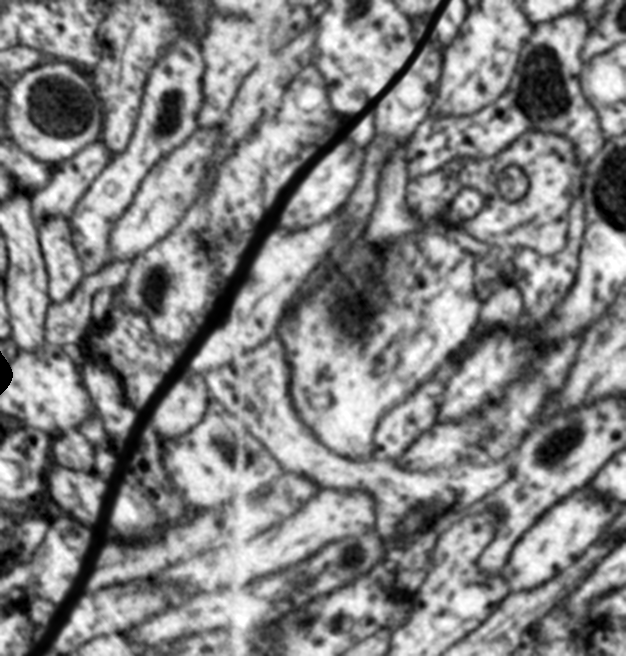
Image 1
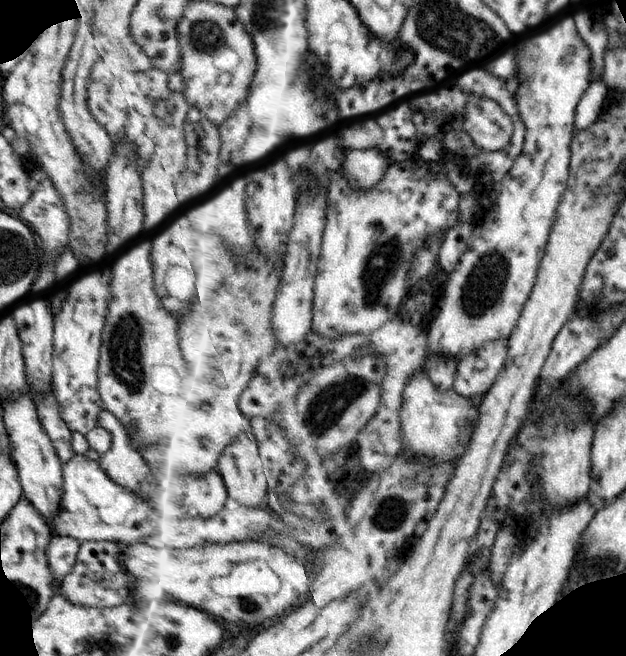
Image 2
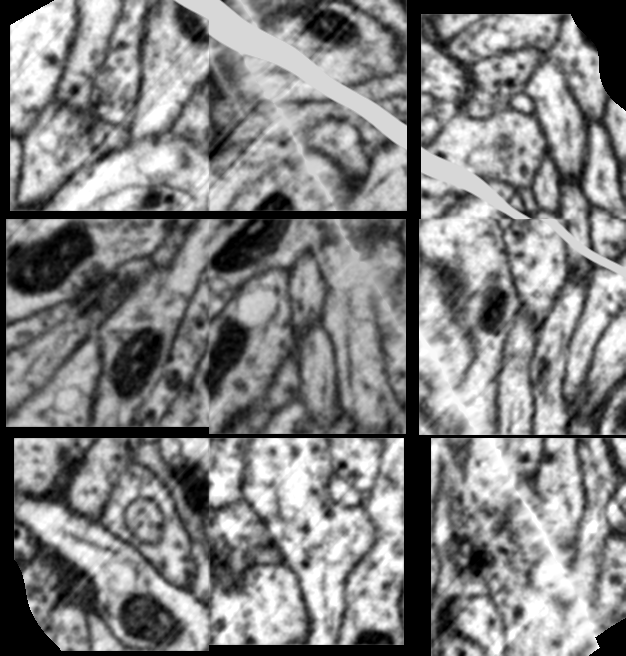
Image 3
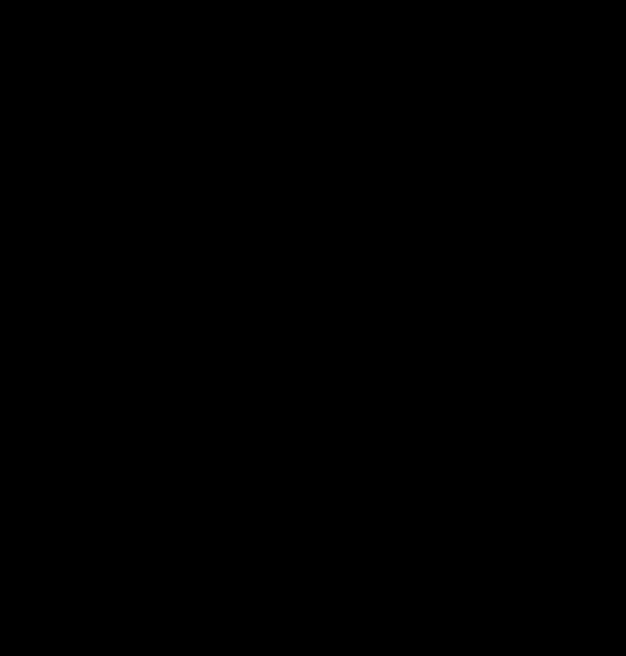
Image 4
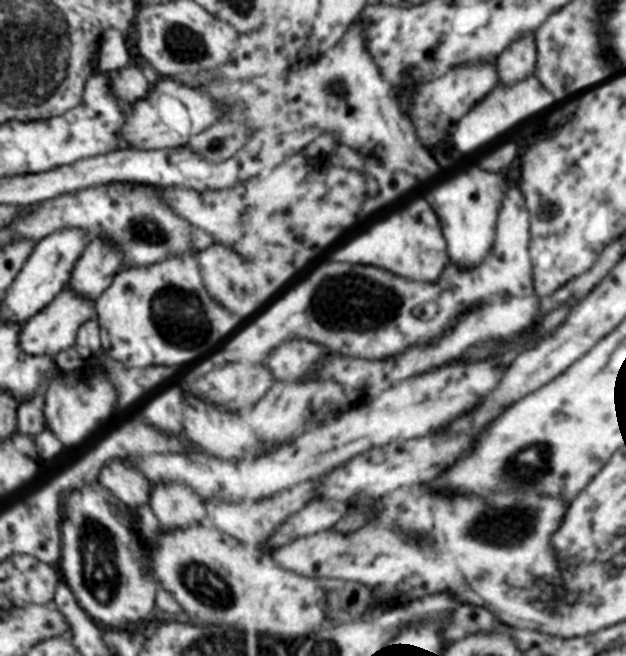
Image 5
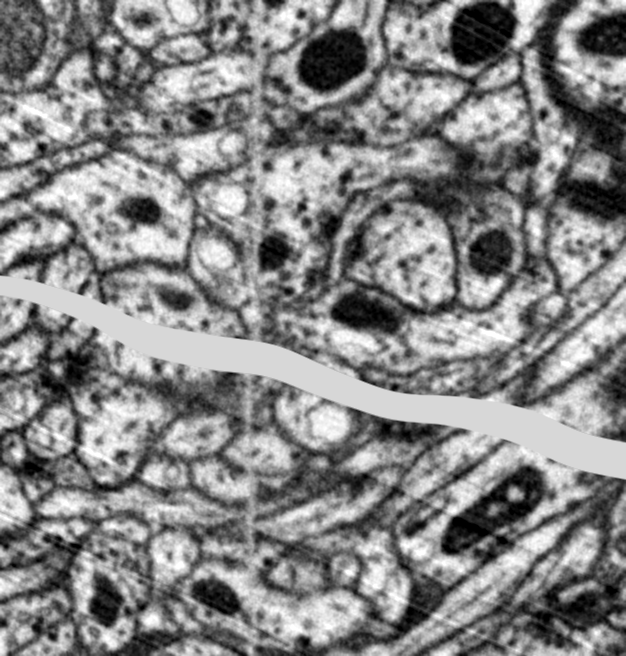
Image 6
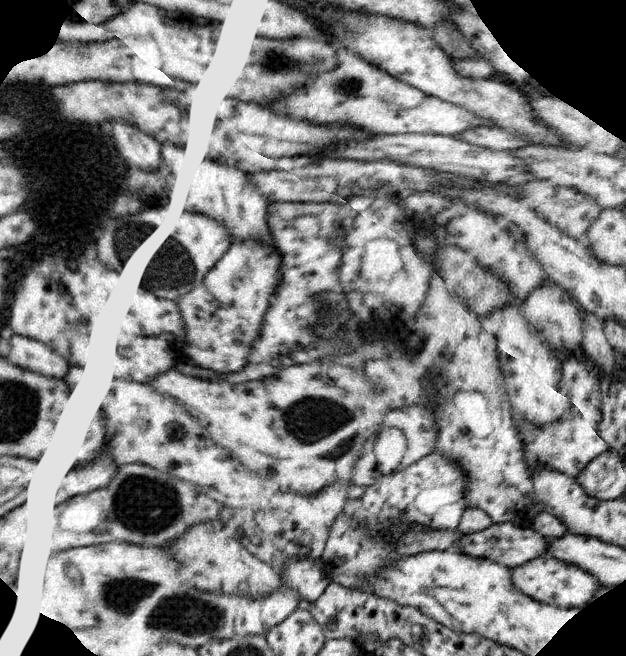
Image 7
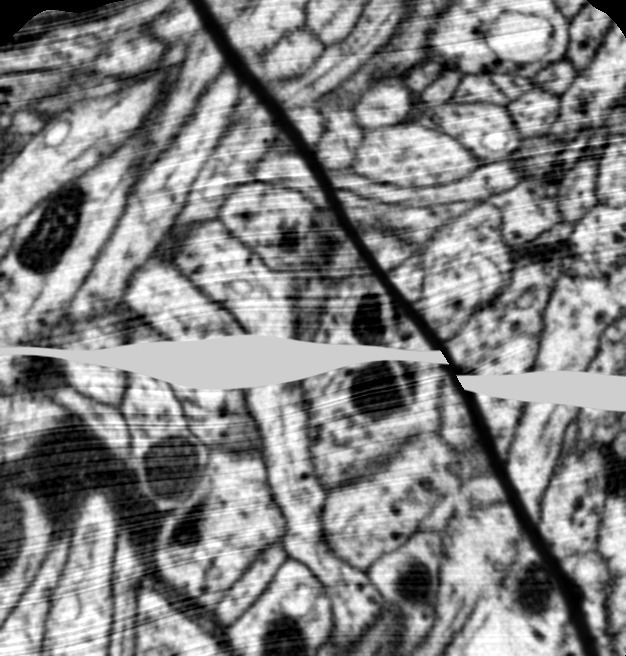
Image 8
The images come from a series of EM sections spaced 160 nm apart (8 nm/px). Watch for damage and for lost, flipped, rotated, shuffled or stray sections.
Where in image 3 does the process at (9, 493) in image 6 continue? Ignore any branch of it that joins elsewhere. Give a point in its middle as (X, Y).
(566, 129)

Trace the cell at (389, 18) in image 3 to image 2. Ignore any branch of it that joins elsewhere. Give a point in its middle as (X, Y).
(141, 562)

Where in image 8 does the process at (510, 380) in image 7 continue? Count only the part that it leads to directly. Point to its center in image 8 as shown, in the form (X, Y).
(409, 154)

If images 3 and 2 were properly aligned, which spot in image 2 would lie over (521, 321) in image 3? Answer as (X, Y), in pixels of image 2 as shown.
(94, 318)

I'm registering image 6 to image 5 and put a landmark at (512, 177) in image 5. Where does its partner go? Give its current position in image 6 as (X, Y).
(522, 195)

